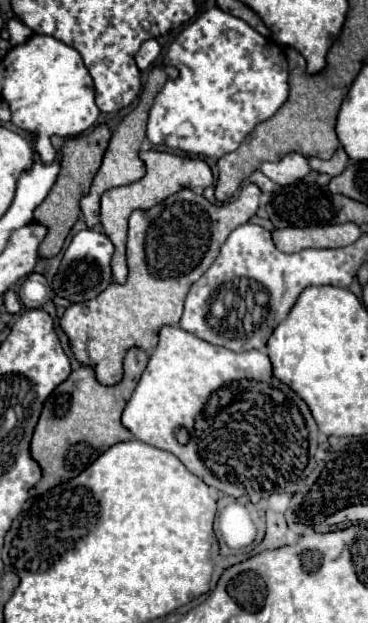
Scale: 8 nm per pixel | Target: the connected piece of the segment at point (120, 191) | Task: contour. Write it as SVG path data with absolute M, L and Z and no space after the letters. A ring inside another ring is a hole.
M141 151L141 159L147 167L147 173L141 181L135 181L125 187L109 189L101 195L101 229L115 245L115 253L111 259L111 271L113 279L117 283L125 283L127 279L127 265L125 265L125 241L127 241L127 219L135 209L151 209L157 203L165 201L169 195L181 191L181 189L195 189L195 187L209 187L211 181L211 169L203 159L193 157L179 157L173 153L163 151Z

